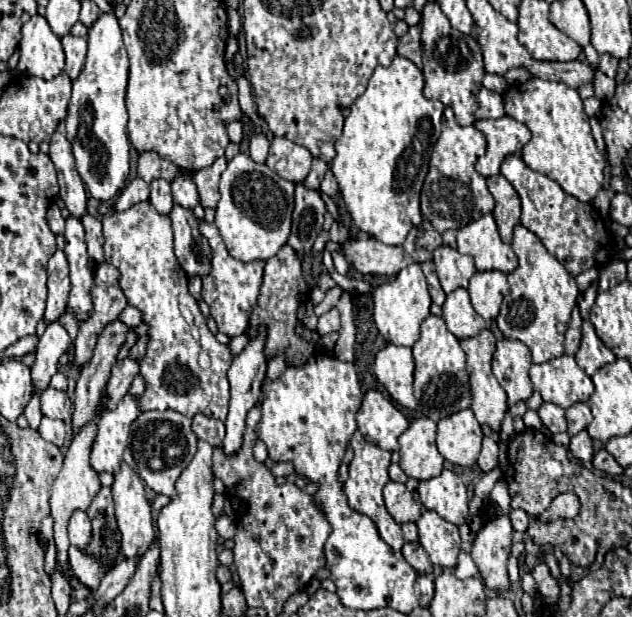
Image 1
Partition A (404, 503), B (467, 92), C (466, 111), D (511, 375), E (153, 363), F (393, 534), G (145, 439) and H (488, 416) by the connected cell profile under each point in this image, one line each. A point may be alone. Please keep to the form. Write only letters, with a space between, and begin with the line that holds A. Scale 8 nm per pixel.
A
B C
D
E
F
G
H

